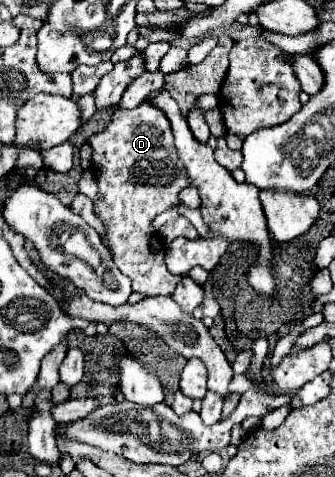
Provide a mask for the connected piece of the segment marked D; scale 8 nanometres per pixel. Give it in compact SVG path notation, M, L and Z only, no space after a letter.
M143 101L135 109L117 107L107 129L91 137L89 143L93 147L93 167L101 193L95 213L107 227L115 265L133 281L133 291L143 291L147 297L171 295L181 277L167 271L163 261L165 251L151 231L151 219L178 205L179 214L195 226L200 238L208 239L210 234L200 210L187 208L179 199L179 191L189 185L189 175L177 157L169 119L161 109L149 105L149 101Z

